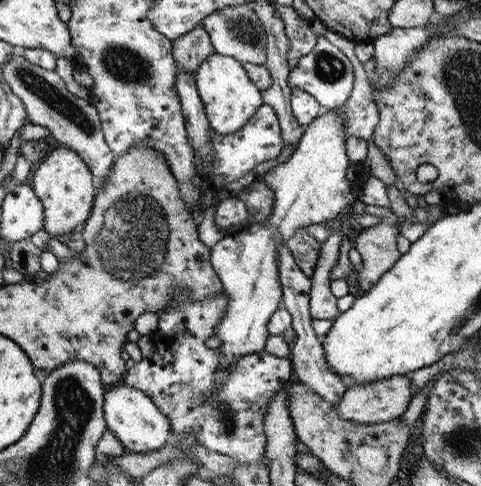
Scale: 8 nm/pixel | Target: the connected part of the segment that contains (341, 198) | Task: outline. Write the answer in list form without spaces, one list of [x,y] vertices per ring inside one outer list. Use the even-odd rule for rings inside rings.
[[[339,107],[325,114],[306,126],[298,148],[288,160],[270,168],[263,176],[275,195],[272,216],[264,224],[251,223],[234,235],[225,236],[211,249],[211,266],[228,298],[222,319],[214,325],[214,336],[222,340],[218,347],[218,371],[214,373],[218,384],[226,382],[226,372],[230,372],[238,358],[262,352],[270,336],[268,321],[282,306],[283,295],[278,278],[277,246],[287,243],[300,226],[332,220],[357,199],[356,185],[345,176],[350,162],[345,154],[348,137],[343,132],[344,112]]]

